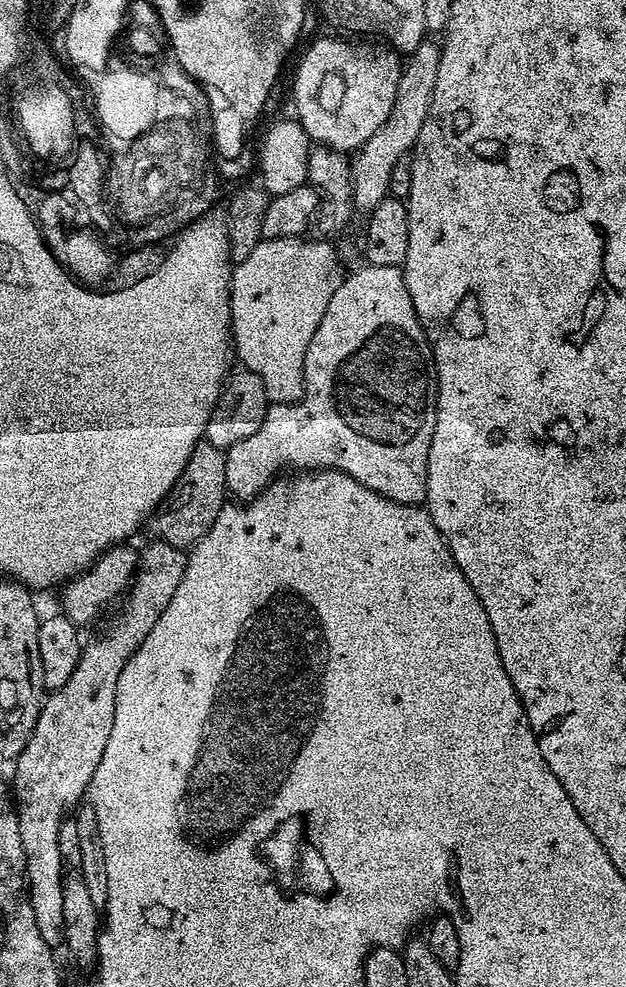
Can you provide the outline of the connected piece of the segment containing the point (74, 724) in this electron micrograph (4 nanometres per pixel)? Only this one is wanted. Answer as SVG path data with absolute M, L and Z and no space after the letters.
M155 539L154 543L148 545L144 550L141 549L138 563L137 573L133 577L132 583L129 585L129 590L125 595L124 613L122 613L112 624L112 626L102 635L95 638L88 643L88 641L81 647L80 658L78 666L75 667L74 673L71 674L70 679L66 685L60 687L56 692L51 692L45 697L44 704L40 707L38 714L38 722L34 726L34 734L30 738L30 742L26 742L26 750L22 750L22 754L14 761L14 768L16 768L16 777L11 777L10 784L14 789L14 800L16 806L16 817L18 818L18 830L22 834L22 850L24 851L24 870L26 873L26 883L28 885L28 895L32 901L32 909L34 910L34 918L38 922L38 930L42 934L42 942L46 942L52 949L56 950L64 944L64 919L62 918L62 890L64 889L64 877L66 875L66 863L59 852L59 826L61 826L65 817L72 812L71 808L79 802L80 799L85 799L86 793L89 791L92 779L94 778L94 770L98 770L98 762L102 762L102 750L106 750L106 742L110 742L110 730L114 726L114 702L117 698L117 684L118 678L124 669L124 664L136 652L137 646L145 641L145 638L150 634L150 630L154 628L155 622L161 617L162 611L166 610L166 606L170 604L174 598L174 590L178 586L178 582L184 573L184 560L182 559L181 549L170 546L161 539Z

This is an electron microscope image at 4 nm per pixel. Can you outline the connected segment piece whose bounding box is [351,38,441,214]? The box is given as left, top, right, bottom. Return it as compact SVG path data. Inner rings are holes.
M425 38L412 52L407 53L406 63L400 69L398 94L386 122L355 153L352 165L352 203L362 213L368 214L389 195L388 187L394 174L394 166L415 149L418 134L422 134L422 122L430 114L430 102L434 98L434 86L438 82L441 45L432 38Z

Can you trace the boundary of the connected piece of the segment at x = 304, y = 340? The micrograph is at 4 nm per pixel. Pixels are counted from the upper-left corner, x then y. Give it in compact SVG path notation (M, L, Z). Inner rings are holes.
M278 238L277 240L261 239L246 259L239 261L232 270L232 344L234 356L241 360L243 367L262 378L262 386L266 386L266 394L272 404L295 404L304 397L304 359L306 346L310 346L310 338L314 338L314 330L318 330L318 322L322 322L322 314L326 314L326 306L330 306L330 298L334 298L334 290L338 290L342 279L340 272L340 256L336 253L335 243L324 238Z

